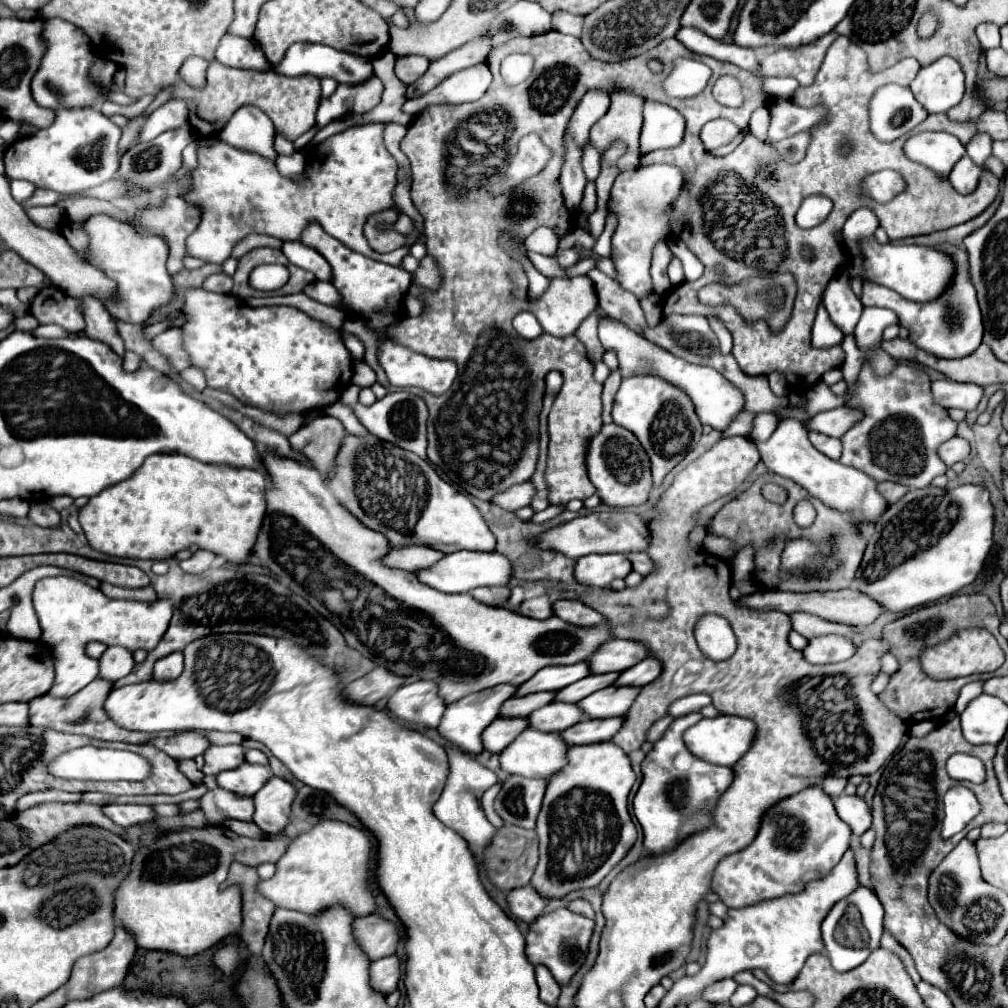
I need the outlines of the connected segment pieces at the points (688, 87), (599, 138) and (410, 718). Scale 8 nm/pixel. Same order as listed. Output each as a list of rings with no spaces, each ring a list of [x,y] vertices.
[[[675,58],[665,88],[675,98],[693,98],[701,94],[711,78],[711,68],[695,58]]]
[[[611,92],[611,108],[609,112],[593,124],[591,128],[591,142],[597,146],[599,154],[621,138],[625,142],[625,154],[621,162],[617,162],[619,170],[635,170],[639,166],[639,132],[643,122],[643,100],[629,92]]]
[[[419,680],[401,686],[387,698],[389,714],[411,726],[435,728],[445,710],[445,700],[437,692],[437,684]]]

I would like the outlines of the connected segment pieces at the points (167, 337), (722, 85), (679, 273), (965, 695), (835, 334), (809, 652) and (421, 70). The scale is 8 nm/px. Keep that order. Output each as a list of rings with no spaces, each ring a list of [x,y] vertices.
[[[171,328],[171,330],[165,330],[159,336],[155,336],[153,348],[157,352],[161,352],[165,358],[169,358],[169,364],[175,370],[177,370],[177,362],[189,360],[187,354],[181,350],[181,330],[179,328]]]
[[[723,76],[715,82],[713,86],[713,96],[717,102],[725,104],[725,106],[741,106],[743,102],[743,94],[741,94],[741,86],[735,78],[731,76]]]
[[[673,256],[673,260],[671,260],[671,264],[669,264],[669,278],[671,278],[671,284],[673,284],[673,286],[677,286],[677,284],[683,282],[683,264],[681,264],[681,260],[675,258],[675,256]]]
[[[971,682],[971,684],[965,684],[963,688],[961,688],[961,692],[959,692],[959,698],[957,698],[957,702],[955,702],[955,712],[963,712],[965,710],[965,706],[969,704],[969,700],[973,700],[973,698],[977,698],[981,694],[981,682]]]
[[[821,302],[819,308],[817,308],[817,318],[815,318],[815,324],[813,324],[813,346],[815,348],[829,348],[829,346],[835,346],[835,344],[841,344],[843,340],[843,332],[831,324],[831,318],[829,318],[829,312],[825,308],[825,304]]]
[[[827,634],[827,636],[817,636],[811,638],[807,648],[803,650],[803,656],[811,664],[833,664],[833,662],[843,662],[855,654],[855,646],[851,640],[837,636],[837,634]]]
[[[401,56],[395,62],[395,74],[405,84],[413,84],[417,78],[425,74],[427,66],[429,66],[429,60],[425,56],[405,56],[405,58]]]

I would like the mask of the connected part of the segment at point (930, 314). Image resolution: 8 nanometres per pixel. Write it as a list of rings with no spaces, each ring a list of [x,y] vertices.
[[[941,246],[945,252],[949,252],[957,262],[957,278],[953,286],[935,302],[909,302],[901,298],[897,292],[877,286],[875,282],[863,282],[863,294],[861,302],[863,306],[881,306],[889,308],[899,316],[899,324],[909,330],[909,340],[919,346],[921,350],[939,356],[939,358],[965,358],[967,354],[973,354],[983,338],[983,322],[981,312],[975,296],[975,288],[969,280],[969,264],[967,264],[967,252],[959,246]]]

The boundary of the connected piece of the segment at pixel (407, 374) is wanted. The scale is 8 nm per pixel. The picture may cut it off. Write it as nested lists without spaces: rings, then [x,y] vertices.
[[[391,340],[383,342],[381,344],[381,352],[379,352],[379,362],[385,371],[389,382],[393,386],[415,386],[415,388],[421,388],[429,394],[445,394],[455,376],[457,376],[457,364],[453,360],[437,360],[437,358],[429,358],[429,356],[423,356],[423,354],[417,354],[405,346],[399,346],[399,344],[393,344]]]

